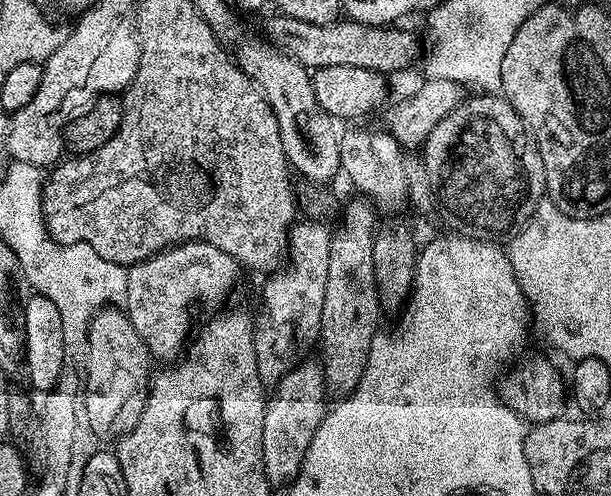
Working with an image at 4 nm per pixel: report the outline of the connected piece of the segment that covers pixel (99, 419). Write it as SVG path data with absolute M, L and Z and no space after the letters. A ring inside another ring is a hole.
M105 307L95 313L88 325L88 378L84 384L86 412L90 415L90 427L94 427L97 438L125 437L138 419L142 419L142 411L148 402L150 392L150 372L148 373L150 354L142 335L134 331L134 323L130 323L127 312L120 307Z

